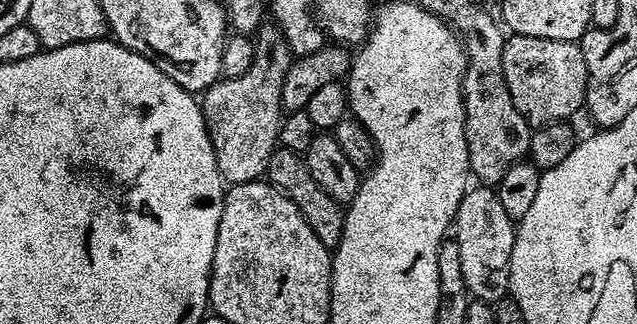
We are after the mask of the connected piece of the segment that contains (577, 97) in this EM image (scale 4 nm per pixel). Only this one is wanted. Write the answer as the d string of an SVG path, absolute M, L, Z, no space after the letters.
M510 33L503 48L503 76L519 116L531 128L572 119L572 114L584 107L587 64L577 42Z

